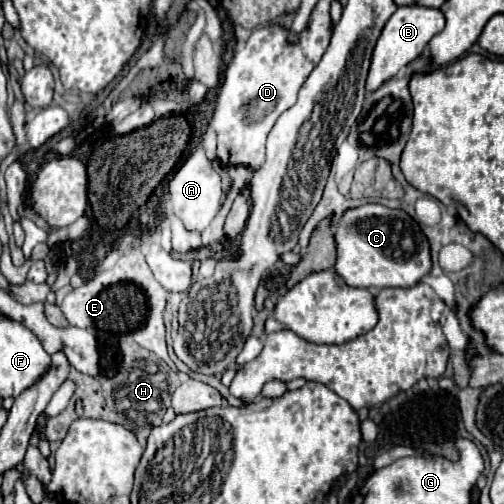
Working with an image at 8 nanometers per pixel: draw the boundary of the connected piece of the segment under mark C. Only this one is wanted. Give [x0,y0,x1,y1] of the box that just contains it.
[334,205,430,289]

